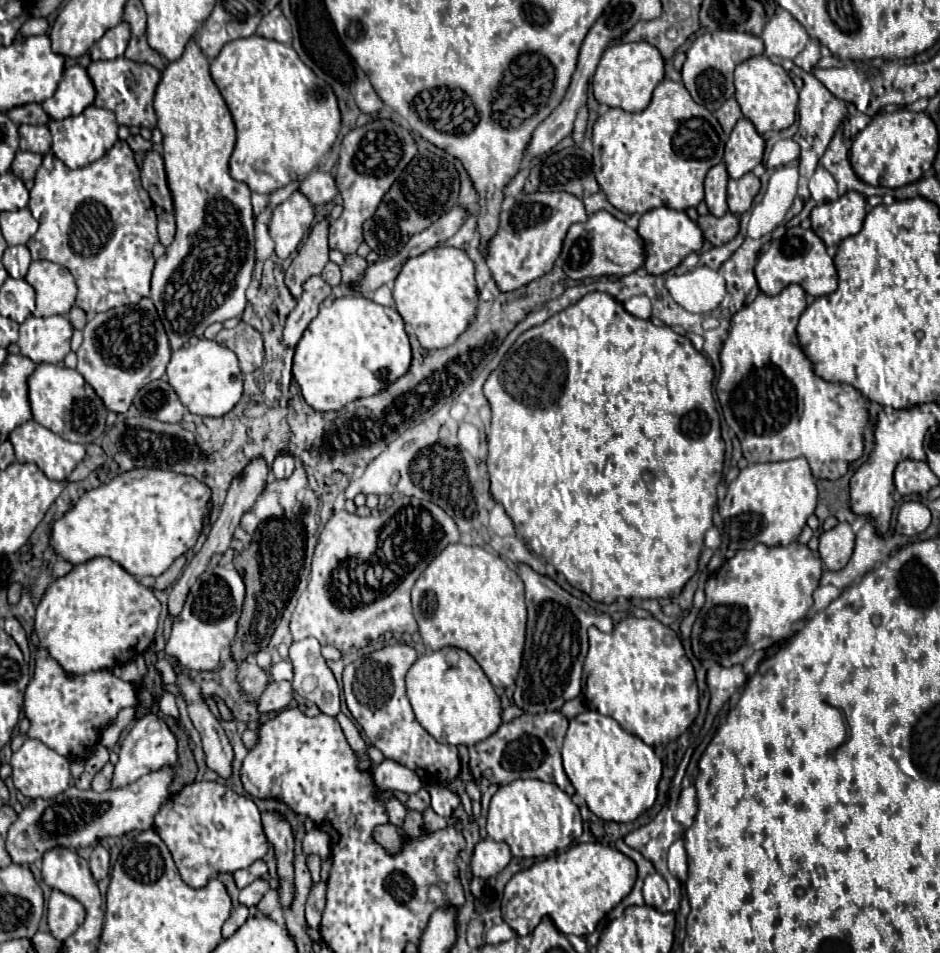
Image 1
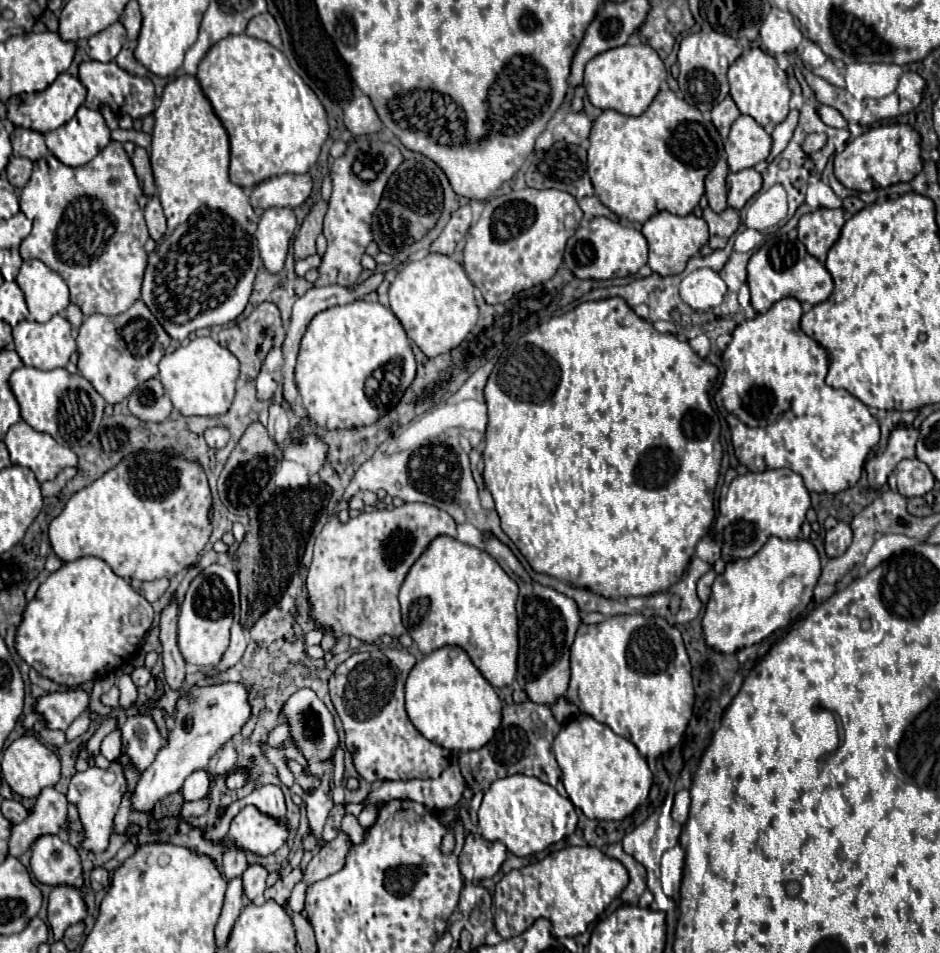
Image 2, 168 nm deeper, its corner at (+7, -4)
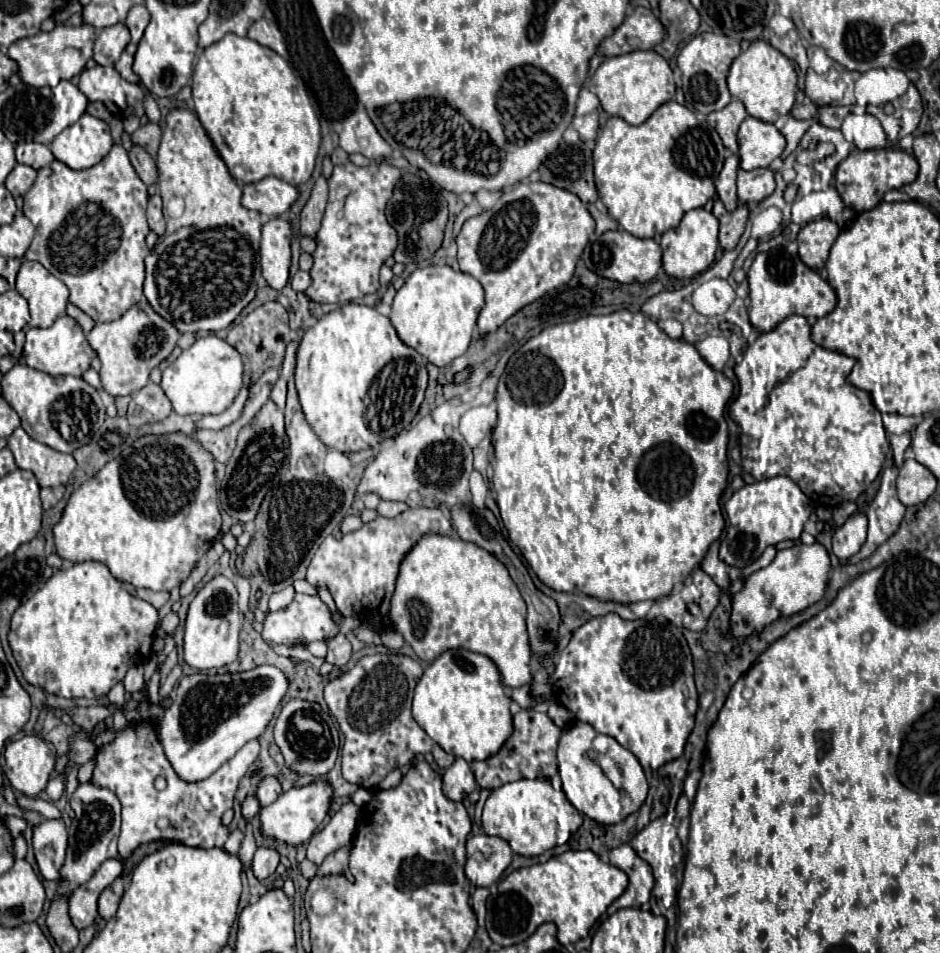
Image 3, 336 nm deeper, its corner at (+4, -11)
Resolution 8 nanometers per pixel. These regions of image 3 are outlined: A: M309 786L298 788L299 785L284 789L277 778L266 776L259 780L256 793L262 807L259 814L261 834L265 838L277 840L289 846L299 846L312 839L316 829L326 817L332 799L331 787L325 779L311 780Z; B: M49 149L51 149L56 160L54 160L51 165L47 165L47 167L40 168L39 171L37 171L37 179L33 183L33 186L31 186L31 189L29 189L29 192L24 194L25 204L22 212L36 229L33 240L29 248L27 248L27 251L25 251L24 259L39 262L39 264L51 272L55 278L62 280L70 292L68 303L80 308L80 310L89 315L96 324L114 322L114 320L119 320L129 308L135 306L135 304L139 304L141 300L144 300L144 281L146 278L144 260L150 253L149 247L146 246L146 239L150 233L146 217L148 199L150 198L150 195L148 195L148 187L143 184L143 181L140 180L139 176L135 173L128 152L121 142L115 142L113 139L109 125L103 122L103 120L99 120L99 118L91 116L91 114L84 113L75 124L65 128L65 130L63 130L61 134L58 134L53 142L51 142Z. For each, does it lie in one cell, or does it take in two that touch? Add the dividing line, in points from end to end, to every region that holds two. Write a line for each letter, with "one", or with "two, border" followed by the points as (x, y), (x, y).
A: two, border (285, 790), (272, 803), (262, 807)
B: two, border (115, 142), (98, 162), (86, 169), (72, 169), (62, 161), (56, 160)

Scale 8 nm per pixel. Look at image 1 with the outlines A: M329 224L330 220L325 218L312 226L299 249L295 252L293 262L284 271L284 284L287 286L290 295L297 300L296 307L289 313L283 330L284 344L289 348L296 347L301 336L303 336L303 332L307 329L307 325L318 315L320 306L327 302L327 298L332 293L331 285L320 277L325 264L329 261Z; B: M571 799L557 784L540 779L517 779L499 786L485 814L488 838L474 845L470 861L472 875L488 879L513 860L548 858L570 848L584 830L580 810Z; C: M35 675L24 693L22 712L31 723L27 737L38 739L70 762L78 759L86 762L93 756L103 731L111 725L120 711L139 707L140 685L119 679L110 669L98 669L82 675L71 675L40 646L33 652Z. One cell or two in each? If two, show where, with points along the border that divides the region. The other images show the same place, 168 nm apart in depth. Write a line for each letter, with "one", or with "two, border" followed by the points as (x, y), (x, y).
A: two, border (319, 276), (316, 274), (311, 275), (304, 281), (302, 292), (297, 300)
B: two, border (488, 838), (504, 842), (515, 859)
C: one

